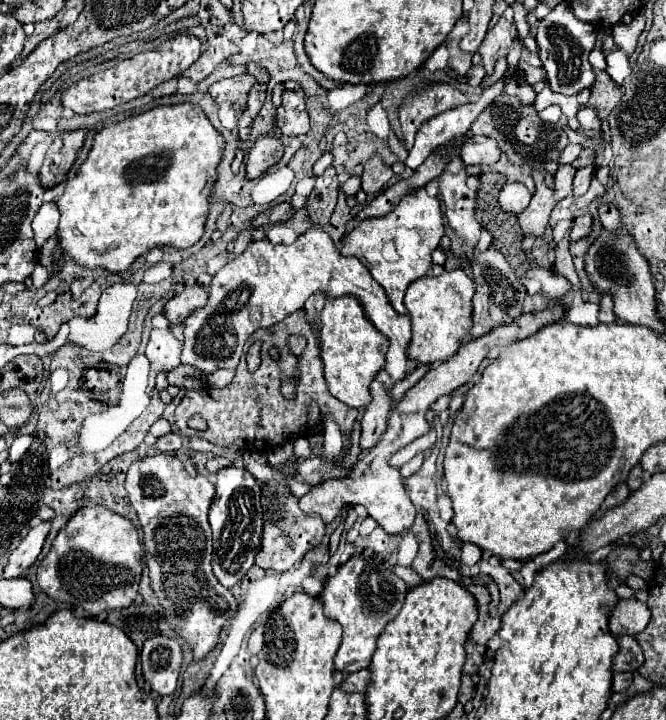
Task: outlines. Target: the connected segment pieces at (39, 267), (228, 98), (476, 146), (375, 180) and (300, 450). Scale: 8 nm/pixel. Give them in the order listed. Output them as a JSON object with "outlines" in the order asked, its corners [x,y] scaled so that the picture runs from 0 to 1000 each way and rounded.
{"outlines":[[[[56,364],[56,367],[53,367],[53,372],[50,372],[50,381],[47,381],[50,397],[53,397],[53,400],[62,400],[62,397],[71,392],[71,386],[74,386],[71,372],[65,372],[65,367],[62,367],[62,364]]],[[[366,101],[353,106],[353,108],[341,108],[341,111],[317,117],[314,131],[317,131],[317,136],[323,139],[326,147],[332,147],[335,142],[368,147],[372,140],[374,126],[383,114],[384,111],[378,104]]],[[[707,189],[692,211],[692,222],[701,231],[740,231],[749,222],[752,211],[743,194],[728,189]]],[[[557,219],[548,228],[548,239],[542,244],[542,264],[551,272],[563,272],[581,256],[581,250],[587,250],[587,244],[590,236],[584,231],[578,231],[569,219]]],[[[449,608],[446,614],[440,614],[440,631],[446,631],[449,639],[461,639],[467,633],[467,619],[461,608]]]]}

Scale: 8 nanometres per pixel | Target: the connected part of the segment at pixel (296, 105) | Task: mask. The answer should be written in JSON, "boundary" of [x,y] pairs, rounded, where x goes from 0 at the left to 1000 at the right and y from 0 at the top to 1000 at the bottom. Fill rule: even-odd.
{"boundary":[[[452,125],[425,128],[425,142],[413,153],[407,178],[413,178],[413,183],[425,189],[449,189],[464,183],[464,158],[458,153],[458,131]]]}

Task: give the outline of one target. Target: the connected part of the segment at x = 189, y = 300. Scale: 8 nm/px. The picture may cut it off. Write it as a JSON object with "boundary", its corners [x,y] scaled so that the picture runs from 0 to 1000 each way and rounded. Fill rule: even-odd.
{"boundary":[[[290,394],[281,397],[272,408],[263,408],[251,422],[248,422],[248,439],[254,442],[257,450],[272,450],[290,431],[299,431],[311,422],[314,406],[308,403],[305,394]]]}

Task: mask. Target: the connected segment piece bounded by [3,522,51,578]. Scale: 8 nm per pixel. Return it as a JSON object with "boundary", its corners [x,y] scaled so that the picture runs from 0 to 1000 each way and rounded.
{"boundary":[[[62,725],[59,731],[47,733],[44,742],[32,750],[32,756],[17,767],[14,781],[5,792],[8,803],[29,803],[38,797],[38,792],[56,778],[56,772],[62,769],[62,758],[68,753],[68,744],[74,739],[77,728],[74,725]]]}

